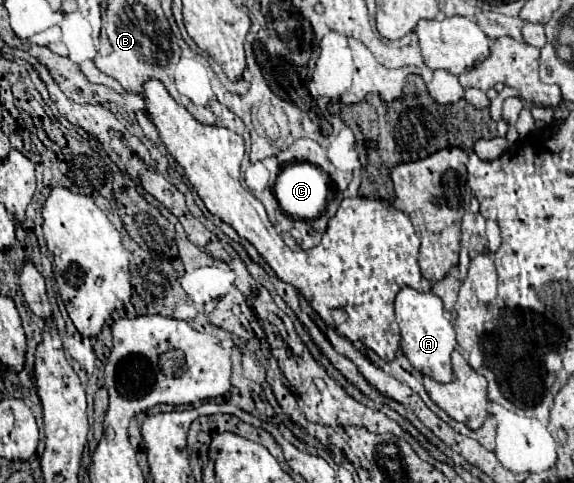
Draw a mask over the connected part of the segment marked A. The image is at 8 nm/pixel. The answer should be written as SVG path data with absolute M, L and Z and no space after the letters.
M409 286L401 288L395 298L397 324L401 328L401 350L415 370L435 378L437 382L451 382L451 352L457 348L453 324L445 318L443 300L433 292L417 292Z

